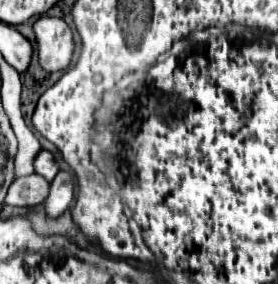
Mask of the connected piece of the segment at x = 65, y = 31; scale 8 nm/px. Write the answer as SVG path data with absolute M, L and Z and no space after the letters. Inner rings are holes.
M39 17L35 21L35 35L39 45L39 63L45 71L67 69L75 51L71 27L57 17Z

